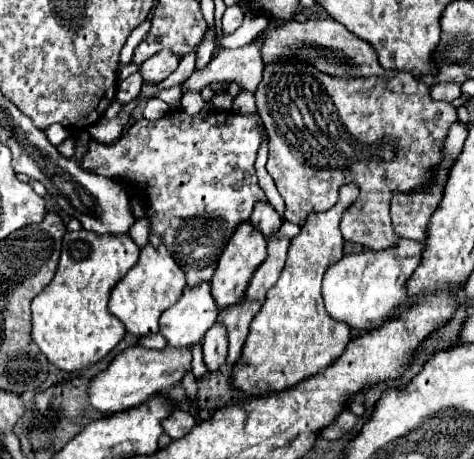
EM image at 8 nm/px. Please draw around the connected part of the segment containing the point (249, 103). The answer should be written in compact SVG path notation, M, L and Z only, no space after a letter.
M240 92L240 94L234 98L232 112L240 114L240 116L256 116L256 114L258 114L258 106L256 106L254 96L248 94L248 92Z

